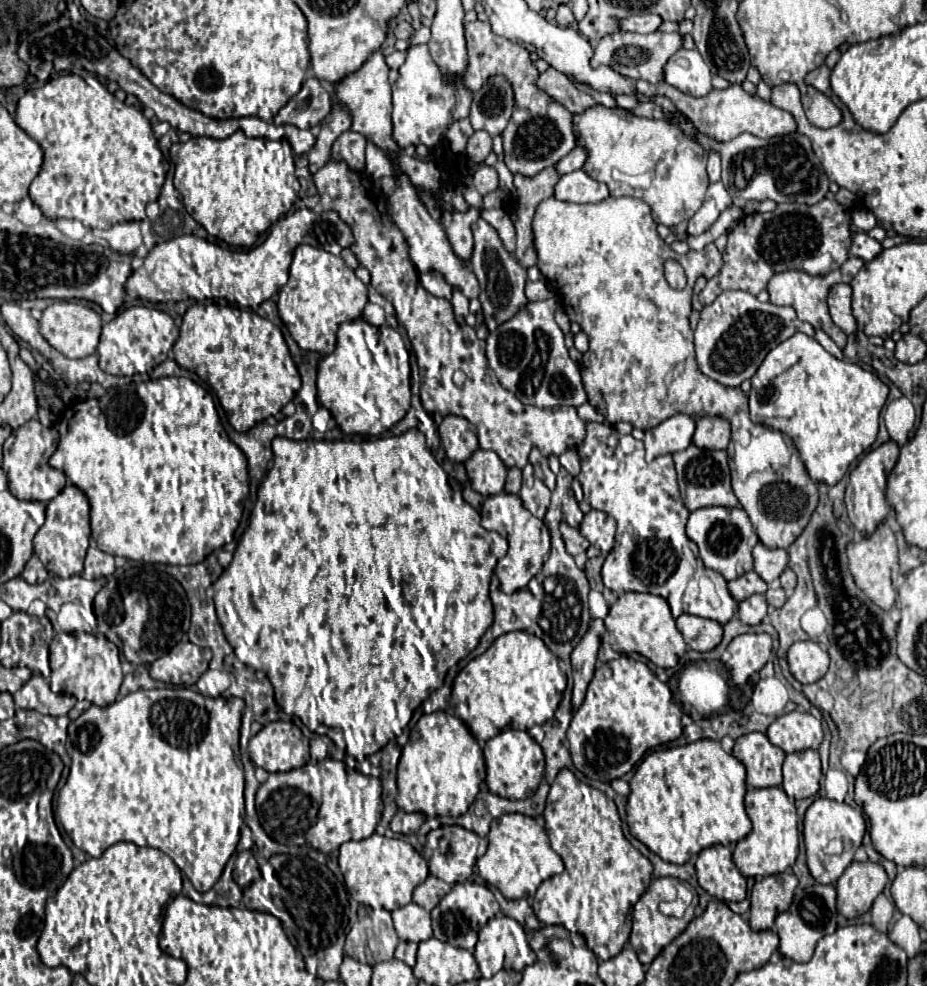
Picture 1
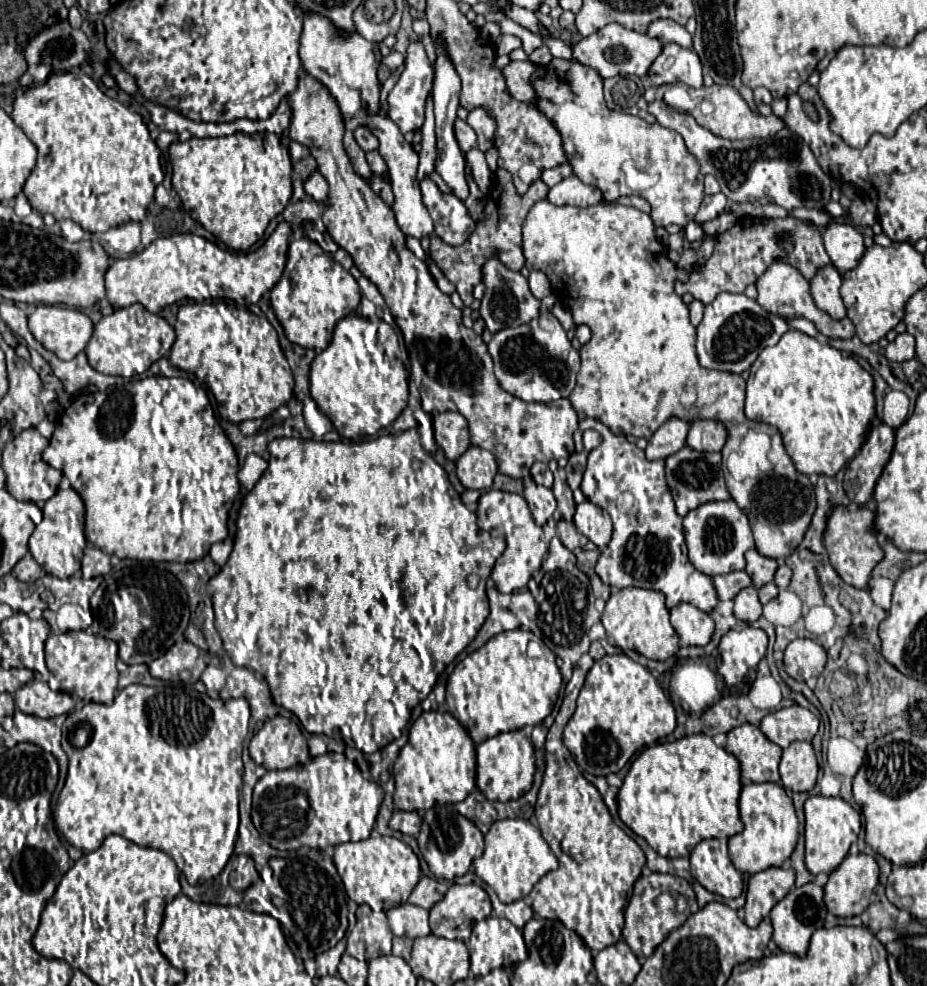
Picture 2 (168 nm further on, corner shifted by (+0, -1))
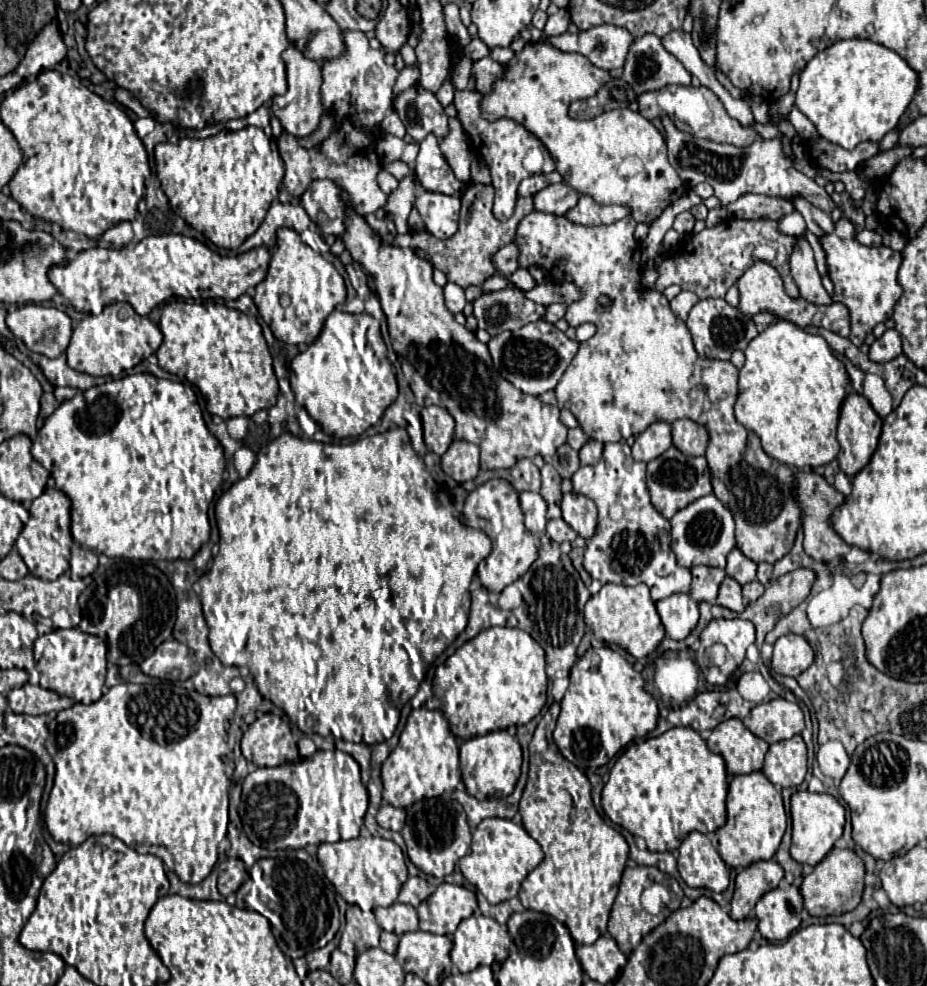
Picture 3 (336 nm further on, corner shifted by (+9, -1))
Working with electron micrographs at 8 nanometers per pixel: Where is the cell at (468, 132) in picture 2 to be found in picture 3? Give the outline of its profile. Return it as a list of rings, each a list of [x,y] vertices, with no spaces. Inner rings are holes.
[[[414,86],[414,90],[398,96],[396,112],[416,142],[422,142],[430,132],[438,138],[448,136],[448,116],[442,104],[432,92],[426,94],[422,86]]]

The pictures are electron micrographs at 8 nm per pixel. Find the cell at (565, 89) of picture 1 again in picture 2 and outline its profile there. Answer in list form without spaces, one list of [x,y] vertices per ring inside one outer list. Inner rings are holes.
[[[525,60],[525,62],[509,62],[503,68],[503,76],[507,78],[507,92],[521,102],[535,102],[535,92],[531,82],[537,76],[543,76],[543,68]]]

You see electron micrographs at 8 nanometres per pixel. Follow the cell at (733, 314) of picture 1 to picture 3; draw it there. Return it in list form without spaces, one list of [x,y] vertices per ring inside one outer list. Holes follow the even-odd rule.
[[[706,298],[700,300],[688,316],[688,330],[694,340],[694,348],[700,358],[708,360],[730,360],[734,350],[744,350],[752,338],[760,332],[750,316],[746,316],[740,308],[730,306],[724,298]]]

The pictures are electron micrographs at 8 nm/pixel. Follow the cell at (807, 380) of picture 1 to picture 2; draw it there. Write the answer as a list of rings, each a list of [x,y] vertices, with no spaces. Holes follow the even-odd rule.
[[[787,330],[775,346],[769,346],[759,354],[749,372],[745,416],[755,422],[771,424],[781,432],[783,446],[801,474],[835,476],[857,454],[875,416],[875,398],[873,378],[857,364],[855,358],[829,344],[821,344],[799,330]]]

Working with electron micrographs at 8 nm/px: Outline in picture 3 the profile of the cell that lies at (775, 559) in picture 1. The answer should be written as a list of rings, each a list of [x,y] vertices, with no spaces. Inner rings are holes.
[[[734,548],[730,554],[728,554],[728,566],[726,566],[726,574],[730,578],[734,578],[738,584],[748,584],[748,582],[754,582],[756,580],[756,570],[758,570],[758,564],[752,562],[750,558],[746,558],[738,548]]]

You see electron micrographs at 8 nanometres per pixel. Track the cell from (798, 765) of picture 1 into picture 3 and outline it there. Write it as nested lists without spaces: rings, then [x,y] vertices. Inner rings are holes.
[[[802,736],[772,744],[762,772],[778,788],[800,786],[806,776],[806,744]]]

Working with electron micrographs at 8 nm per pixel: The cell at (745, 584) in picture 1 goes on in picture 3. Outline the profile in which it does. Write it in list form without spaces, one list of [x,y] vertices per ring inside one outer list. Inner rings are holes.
[[[694,566],[692,576],[694,576],[694,582],[692,582],[690,596],[698,602],[712,602],[718,596],[718,590],[722,580],[726,578],[726,572],[710,566]]]

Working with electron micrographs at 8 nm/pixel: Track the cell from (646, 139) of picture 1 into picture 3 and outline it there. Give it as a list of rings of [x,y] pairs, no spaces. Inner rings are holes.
[[[530,42],[506,64],[506,74],[502,80],[494,82],[494,90],[482,96],[482,116],[486,120],[514,118],[524,124],[540,142],[548,148],[556,162],[556,170],[562,174],[564,182],[576,188],[580,194],[592,196],[600,204],[626,204],[632,208],[636,222],[652,224],[672,202],[686,194],[686,184],[680,180],[678,172],[668,162],[666,140],[658,128],[654,128],[644,116],[632,112],[630,108],[618,108],[596,116],[594,120],[572,120],[566,108],[574,100],[590,98],[596,90],[610,80],[606,70],[596,68],[582,54],[568,54],[546,42]]]

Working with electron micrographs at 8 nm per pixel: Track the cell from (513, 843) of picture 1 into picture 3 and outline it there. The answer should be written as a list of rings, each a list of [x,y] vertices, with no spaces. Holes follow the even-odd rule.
[[[488,818],[478,824],[472,834],[472,854],[464,856],[458,866],[462,874],[486,896],[490,904],[500,904],[518,894],[524,878],[544,860],[544,852],[534,838],[528,836],[524,826],[506,818]]]

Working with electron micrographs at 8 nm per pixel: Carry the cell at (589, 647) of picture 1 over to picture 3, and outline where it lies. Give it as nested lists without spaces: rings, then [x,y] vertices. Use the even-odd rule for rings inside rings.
[[[554,702],[540,720],[534,738],[530,742],[530,772],[528,772],[528,784],[520,800],[520,814],[526,832],[542,846],[544,860],[522,882],[518,898],[522,900],[526,910],[550,914],[562,924],[566,924],[576,944],[594,944],[602,934],[606,934],[608,916],[618,894],[622,872],[628,862],[628,842],[620,832],[616,832],[602,820],[602,816],[596,812],[592,804],[588,778],[572,762],[568,762],[554,744],[552,732],[558,714],[560,714],[560,702]]]

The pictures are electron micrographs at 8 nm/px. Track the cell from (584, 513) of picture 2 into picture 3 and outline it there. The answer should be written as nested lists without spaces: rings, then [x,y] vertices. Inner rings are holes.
[[[570,492],[562,498],[562,518],[568,526],[572,526],[578,532],[578,536],[588,540],[596,530],[598,510],[590,498]]]

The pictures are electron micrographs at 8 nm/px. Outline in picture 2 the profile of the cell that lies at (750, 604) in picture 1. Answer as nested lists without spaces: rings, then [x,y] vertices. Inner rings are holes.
[[[747,586],[733,598],[733,614],[737,620],[743,622],[755,622],[761,616],[761,602],[757,598],[757,588]]]

